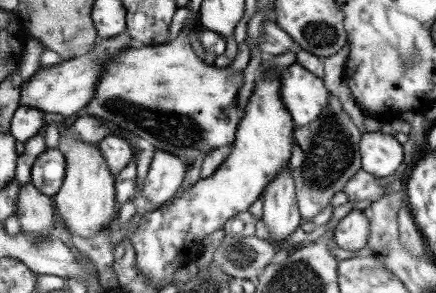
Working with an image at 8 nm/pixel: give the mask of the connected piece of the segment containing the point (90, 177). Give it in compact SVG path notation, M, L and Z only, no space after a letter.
M70 119L59 125L57 149L65 160L65 173L60 188L51 196L53 210L70 234L82 238L94 236L98 231L107 228L110 220L116 221L114 176L104 162L104 157L96 145L76 142L68 136Z

